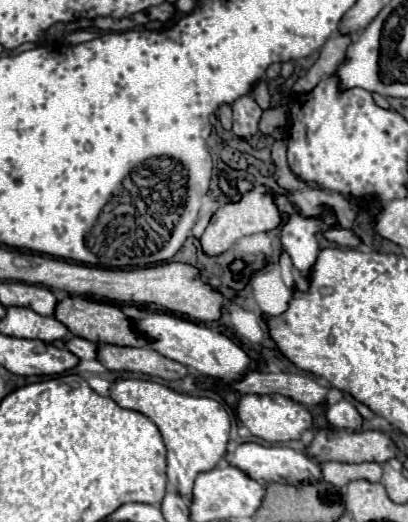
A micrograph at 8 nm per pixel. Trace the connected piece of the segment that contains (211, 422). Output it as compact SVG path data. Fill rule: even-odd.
M125 379L113 383L111 399L123 409L143 413L159 427L167 447L169 485L177 493L181 493L181 497L191 501L195 477L203 471L215 469L219 461L225 457L229 441L229 415L223 409L223 405L207 397L175 393L165 385L143 379Z

